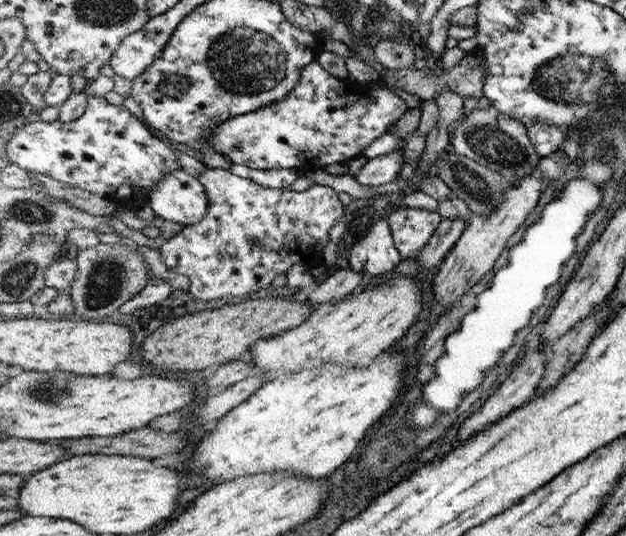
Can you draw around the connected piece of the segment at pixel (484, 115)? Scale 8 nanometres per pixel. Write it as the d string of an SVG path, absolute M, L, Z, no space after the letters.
M493 108L476 109L451 127L450 145L459 155L465 155L473 162L489 167L508 180L519 181L532 175L540 164L540 155L528 137L528 129L521 120L505 116L505 113Z

